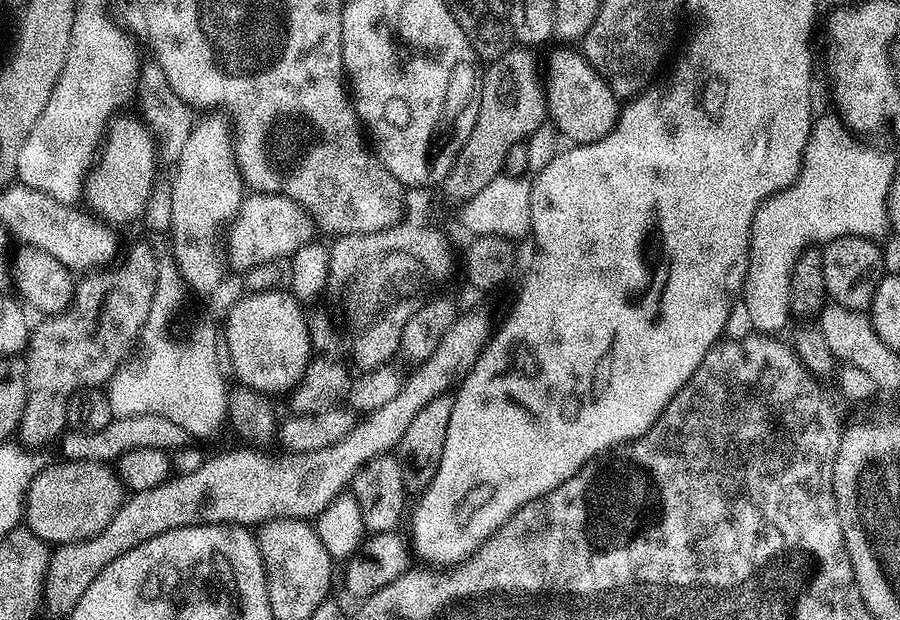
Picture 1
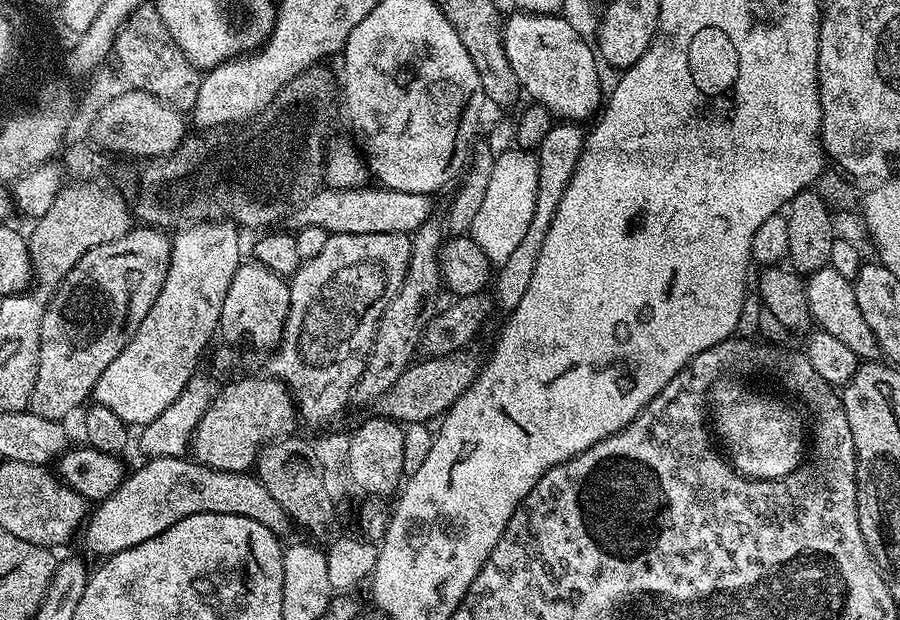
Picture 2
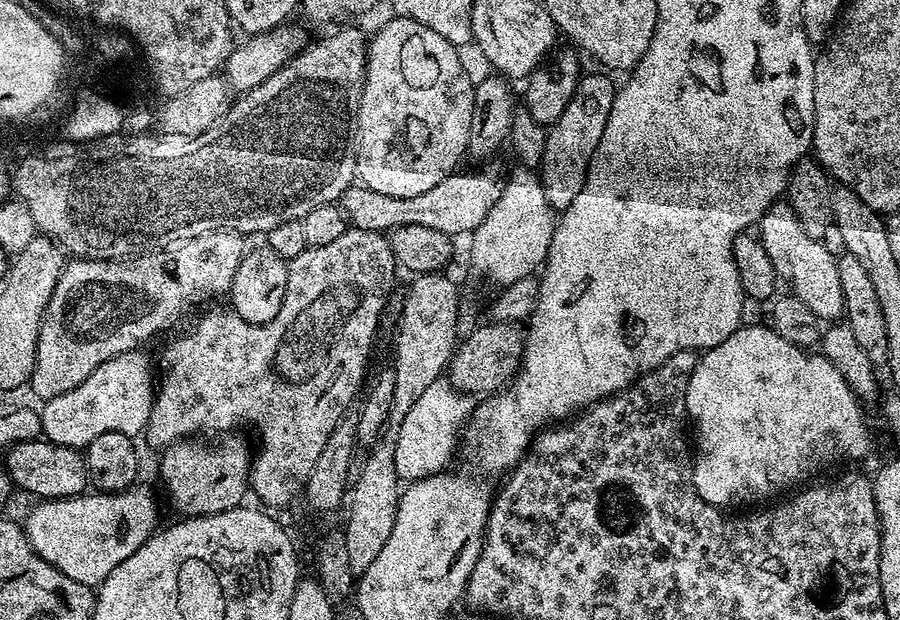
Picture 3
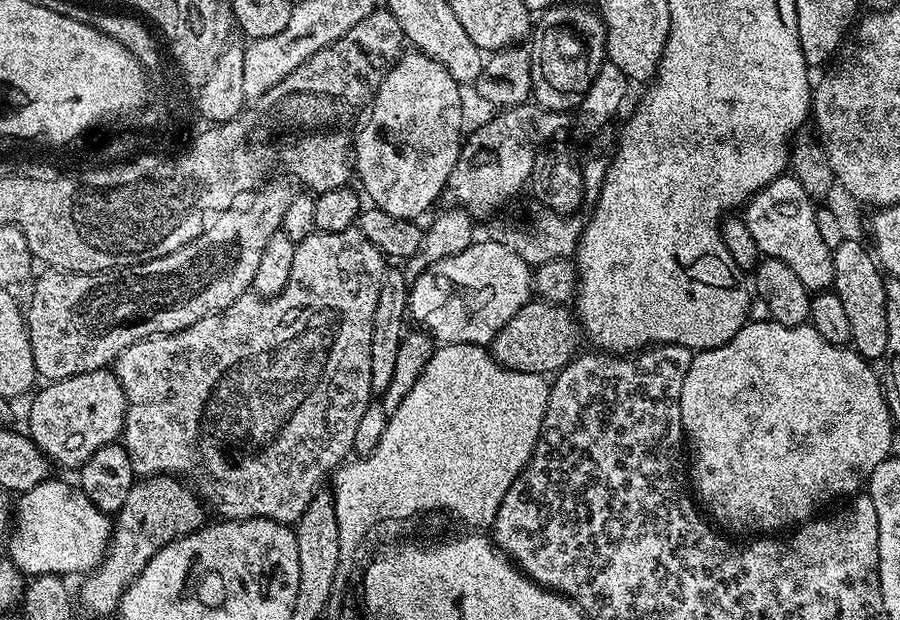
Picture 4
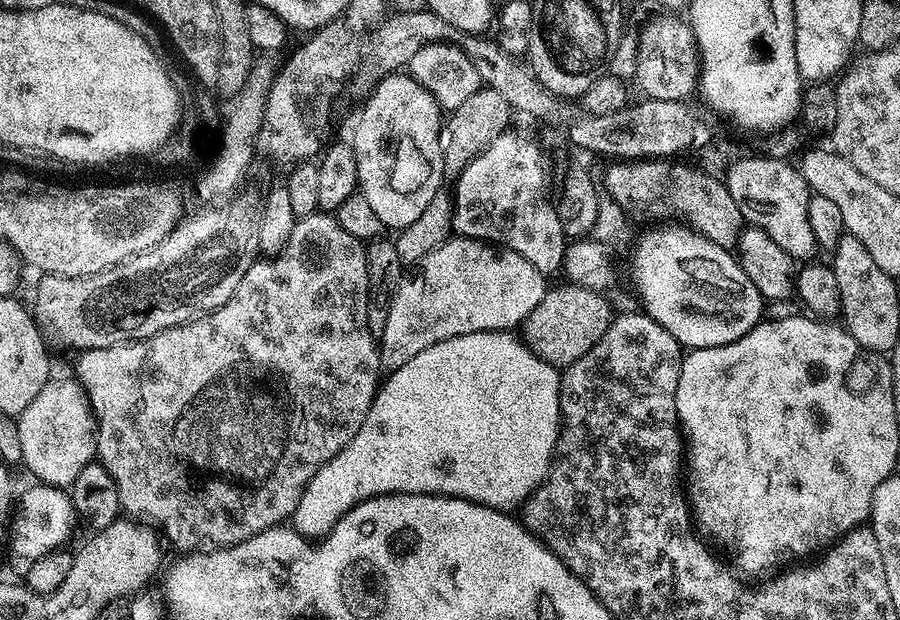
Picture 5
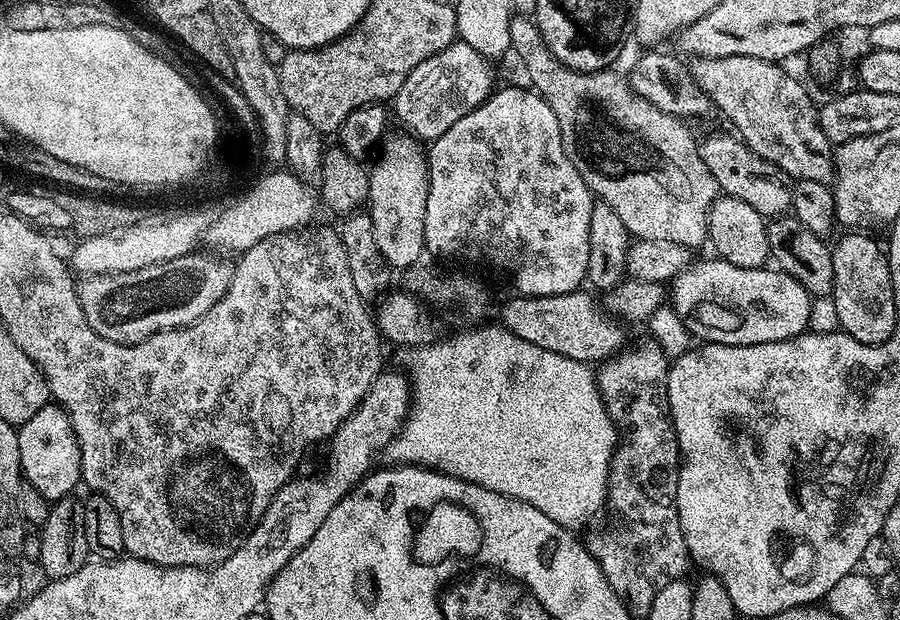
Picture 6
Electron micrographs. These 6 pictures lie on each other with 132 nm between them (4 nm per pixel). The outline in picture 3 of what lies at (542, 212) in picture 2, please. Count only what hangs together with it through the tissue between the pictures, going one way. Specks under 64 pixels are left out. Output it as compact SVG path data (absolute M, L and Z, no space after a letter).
M600 72L581 75L570 102L566 102L566 110L562 110L560 117L547 129L548 137L544 153L540 155L538 175L546 202L550 202L554 210L566 209L574 198L578 198L578 190L582 190L586 182L588 167L602 138L602 130L606 130L606 118L610 118L617 85L612 84L611 75Z

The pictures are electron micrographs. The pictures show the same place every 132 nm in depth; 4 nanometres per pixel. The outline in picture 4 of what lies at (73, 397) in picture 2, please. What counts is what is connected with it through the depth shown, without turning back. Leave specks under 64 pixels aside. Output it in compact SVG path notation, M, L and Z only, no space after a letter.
M252 208L249 212L240 211L221 212L201 236L150 262L110 272L45 271L45 276L37 282L32 292L28 308L26 304L28 348L34 358L37 377L51 382L108 368L116 357L134 346L134 342L145 340L147 336L189 328L210 314L220 314L226 310L226 306L252 288L254 270L258 270L266 242L270 242L272 235L281 231L280 210L267 212L264 208Z

